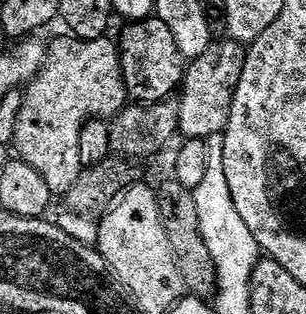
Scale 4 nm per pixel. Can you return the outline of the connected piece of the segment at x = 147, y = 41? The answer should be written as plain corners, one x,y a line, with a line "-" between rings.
156,16
133,20
119,37
121,51
121,71
125,77
125,88
130,99
141,104
152,104
172,99
185,81
187,59
179,52
179,44
175,44
175,36
171,36
171,28
163,24

